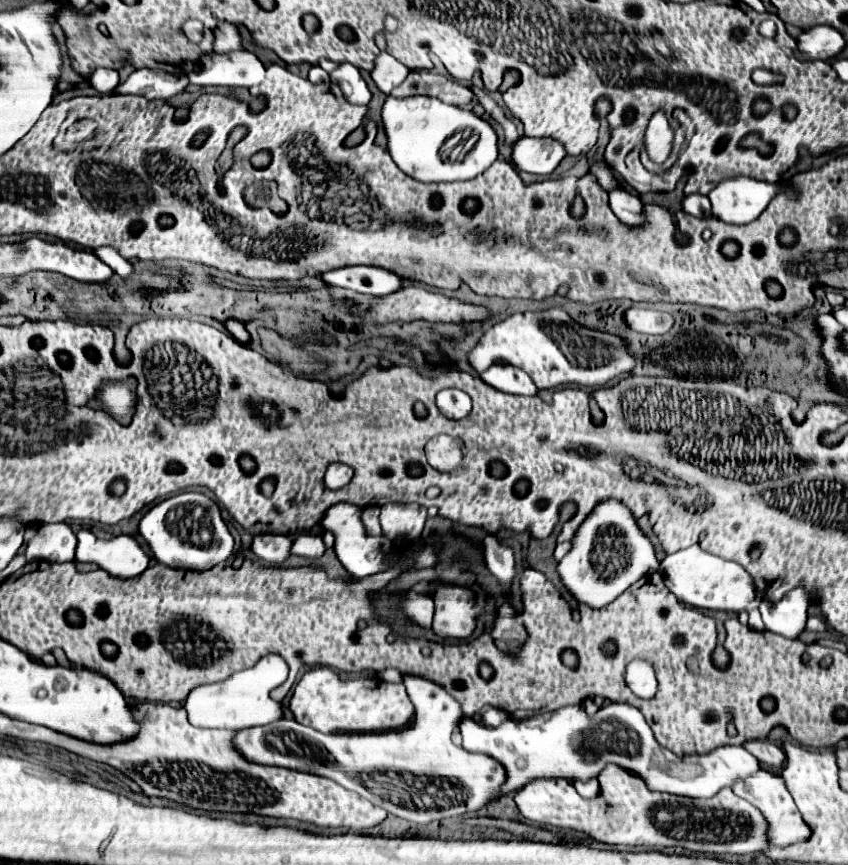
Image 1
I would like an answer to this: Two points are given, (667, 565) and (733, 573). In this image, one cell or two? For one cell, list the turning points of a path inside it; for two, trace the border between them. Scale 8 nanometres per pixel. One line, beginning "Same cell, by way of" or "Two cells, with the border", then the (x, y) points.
Same cell, by way of (700, 571)

